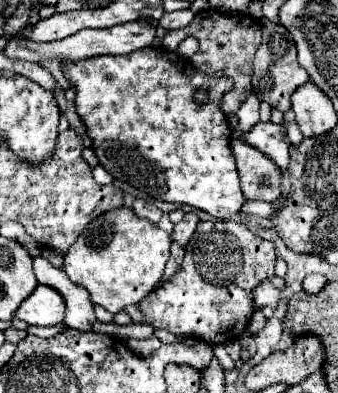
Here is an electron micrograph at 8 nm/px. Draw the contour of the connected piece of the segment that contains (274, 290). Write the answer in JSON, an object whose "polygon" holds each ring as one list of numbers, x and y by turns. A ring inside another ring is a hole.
{"polygon":[[276,275,264,279,264,281,254,289,254,305,256,305,256,309,266,307,266,305,276,307,276,305,278,305,280,291,282,291,282,285,284,285,284,281,282,281,280,277,276,277]]}

